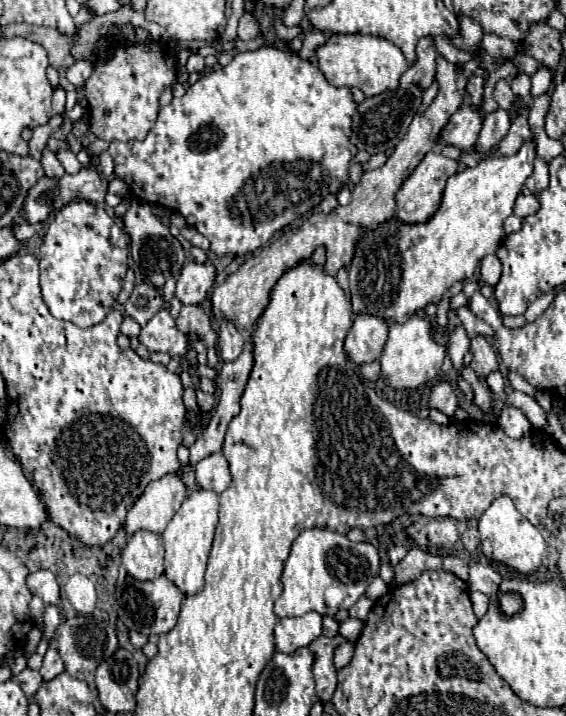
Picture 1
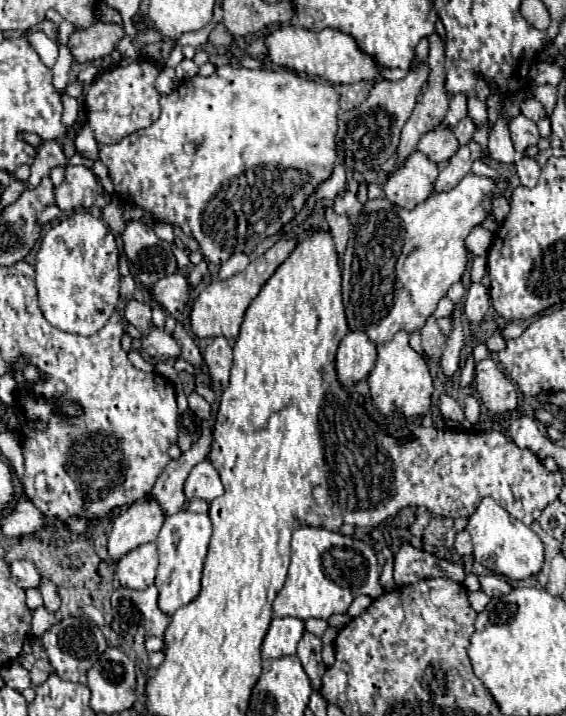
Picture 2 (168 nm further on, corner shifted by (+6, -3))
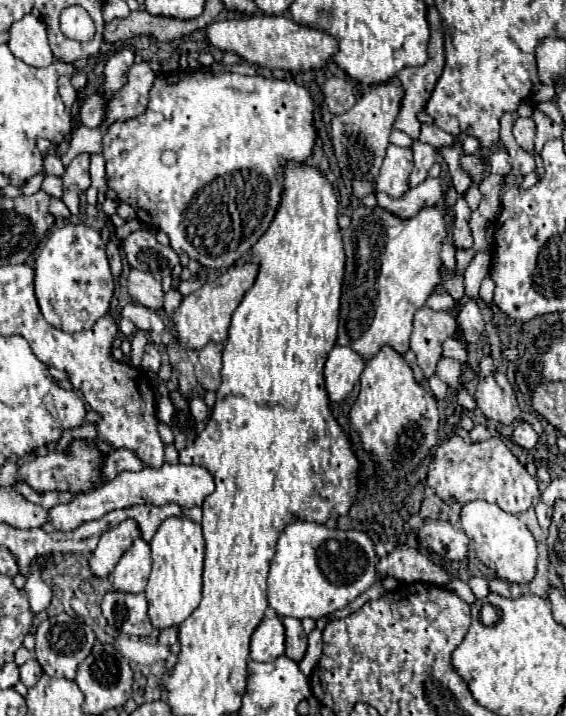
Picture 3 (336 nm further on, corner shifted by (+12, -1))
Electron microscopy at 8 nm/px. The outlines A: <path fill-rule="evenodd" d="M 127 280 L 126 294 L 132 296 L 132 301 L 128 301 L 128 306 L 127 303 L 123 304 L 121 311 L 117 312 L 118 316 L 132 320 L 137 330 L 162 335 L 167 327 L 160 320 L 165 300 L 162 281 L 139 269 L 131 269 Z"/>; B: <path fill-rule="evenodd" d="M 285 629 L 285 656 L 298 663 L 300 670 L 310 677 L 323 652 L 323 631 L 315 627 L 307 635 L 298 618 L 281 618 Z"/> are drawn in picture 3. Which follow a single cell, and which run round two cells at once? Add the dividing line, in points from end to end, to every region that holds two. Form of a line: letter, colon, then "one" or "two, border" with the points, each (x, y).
A: two, border (131, 301), (136, 301), (141, 305), (160, 312)
B: two, border (307, 635), (307, 648), (299, 663)

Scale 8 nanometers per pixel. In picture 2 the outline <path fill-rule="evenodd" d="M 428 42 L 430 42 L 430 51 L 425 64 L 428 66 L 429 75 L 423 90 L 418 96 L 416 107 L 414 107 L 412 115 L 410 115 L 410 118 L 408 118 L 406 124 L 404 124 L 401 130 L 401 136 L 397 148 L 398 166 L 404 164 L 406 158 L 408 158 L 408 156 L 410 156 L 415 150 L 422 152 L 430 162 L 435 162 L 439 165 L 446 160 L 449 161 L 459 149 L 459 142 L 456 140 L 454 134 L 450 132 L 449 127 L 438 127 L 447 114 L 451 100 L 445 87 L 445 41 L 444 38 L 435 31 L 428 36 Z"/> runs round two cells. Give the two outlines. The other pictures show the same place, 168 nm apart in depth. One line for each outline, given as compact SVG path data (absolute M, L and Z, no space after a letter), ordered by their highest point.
M436 31L428 36L428 42L430 42L430 51L428 59L425 64L428 66L429 75L425 86L418 96L416 107L412 111L412 115L408 118L406 124L404 124L401 130L401 136L397 148L397 165L404 164L406 158L417 150L418 141L420 137L424 136L435 127L438 127L440 122L443 121L449 108L451 97L447 93L445 82L446 82L446 68L445 68L445 41L441 35L437 34Z
M435 127L434 130L421 136L417 144L417 150L437 165L446 160L449 161L458 149L459 142L450 132L449 127Z

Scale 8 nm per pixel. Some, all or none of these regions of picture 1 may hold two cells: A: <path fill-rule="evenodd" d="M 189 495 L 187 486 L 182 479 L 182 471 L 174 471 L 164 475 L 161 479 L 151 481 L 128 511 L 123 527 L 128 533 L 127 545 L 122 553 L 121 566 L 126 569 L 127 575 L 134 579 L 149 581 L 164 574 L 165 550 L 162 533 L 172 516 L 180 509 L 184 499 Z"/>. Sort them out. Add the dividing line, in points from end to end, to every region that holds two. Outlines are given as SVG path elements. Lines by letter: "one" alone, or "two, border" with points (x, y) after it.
A: two, border (161, 534), (142, 528), (128, 535)

